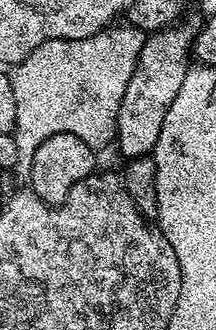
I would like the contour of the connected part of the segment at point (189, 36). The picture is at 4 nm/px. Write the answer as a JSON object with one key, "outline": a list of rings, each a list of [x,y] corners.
{"outline":[[[178,22],[145,36],[135,73],[131,73],[131,81],[127,81],[127,90],[123,92],[123,101],[117,110],[115,147],[125,154],[126,160],[137,159],[152,152],[159,141],[159,129],[163,129],[163,117],[167,117],[171,101],[175,101],[179,88],[183,86],[183,77],[187,77],[191,66],[195,27],[185,22]]]}

